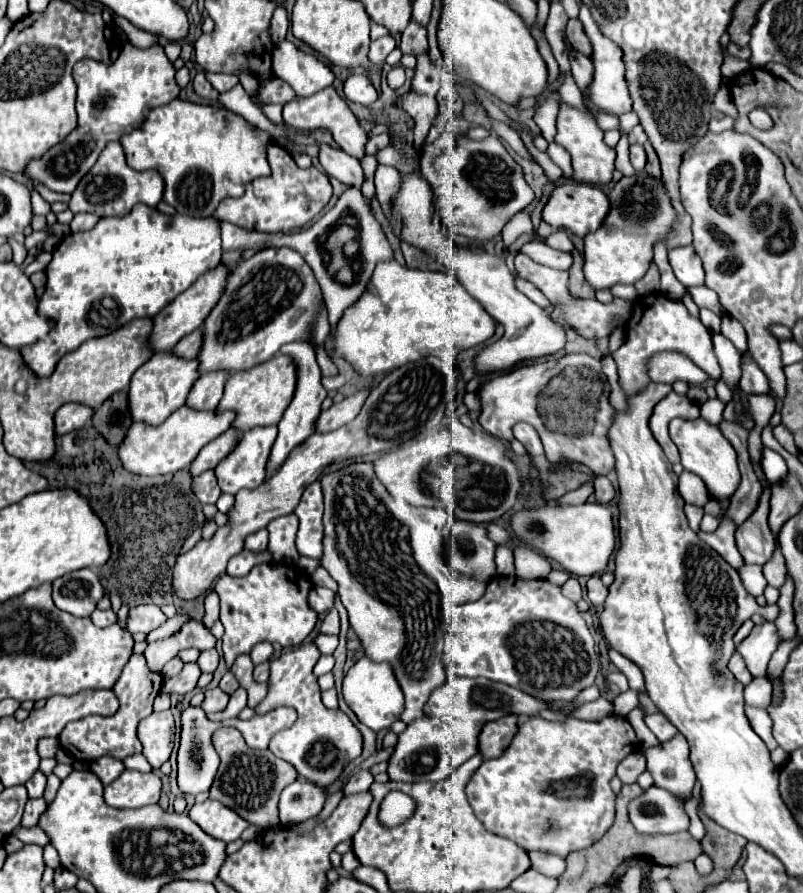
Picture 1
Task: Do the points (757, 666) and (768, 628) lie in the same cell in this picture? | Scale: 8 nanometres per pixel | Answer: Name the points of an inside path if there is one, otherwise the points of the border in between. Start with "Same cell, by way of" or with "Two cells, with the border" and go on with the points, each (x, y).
Same cell, by way of (760, 648)

